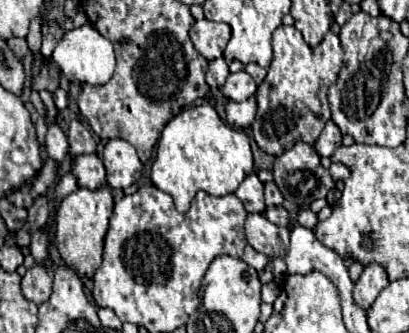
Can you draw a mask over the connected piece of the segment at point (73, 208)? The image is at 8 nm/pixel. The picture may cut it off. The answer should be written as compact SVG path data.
M80 187L76 193L70 193L56 213L56 247L62 261L76 271L76 275L92 277L96 267L102 263L104 235L108 231L108 219L112 215L112 193L110 187L100 187L96 191Z

